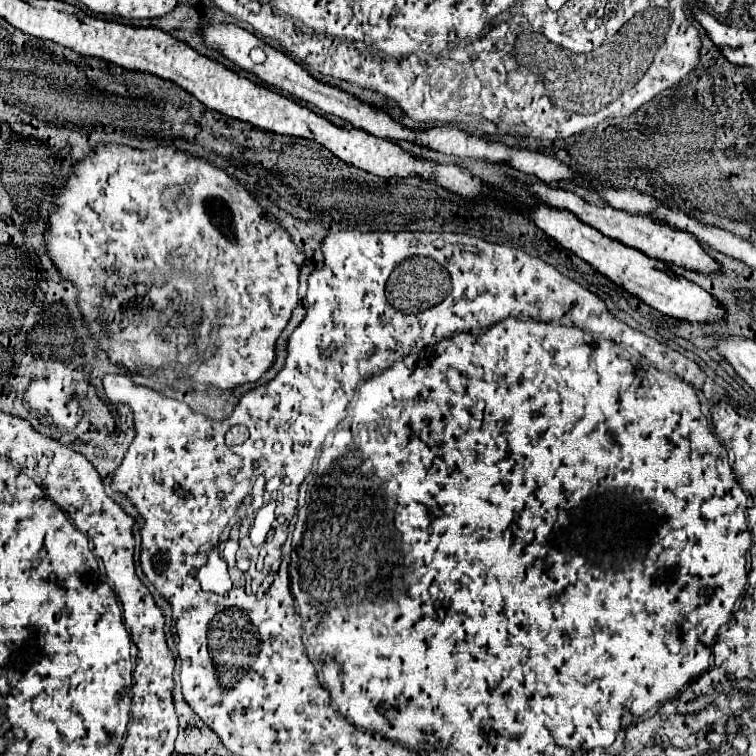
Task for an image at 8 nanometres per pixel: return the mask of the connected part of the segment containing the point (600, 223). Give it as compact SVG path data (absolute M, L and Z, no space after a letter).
M535 180L529 190L543 202L543 204L553 204L559 208L569 208L573 214L577 214L577 218L585 220L585 224L597 228L601 234L623 242L629 248L637 248L643 254L663 260L665 264L677 264L683 266L687 270L697 270L703 274L713 274L717 272L721 266L707 256L705 248L701 248L701 244L697 244L697 240L693 240L693 236L683 234L683 232L671 232L671 228L665 228L665 224L653 224L653 220L645 220L645 216L625 216L625 212L613 212L613 208L599 208L599 206L591 206L585 200L581 200L577 194L573 192L565 192L559 188L549 188L547 184L541 184L539 180Z

